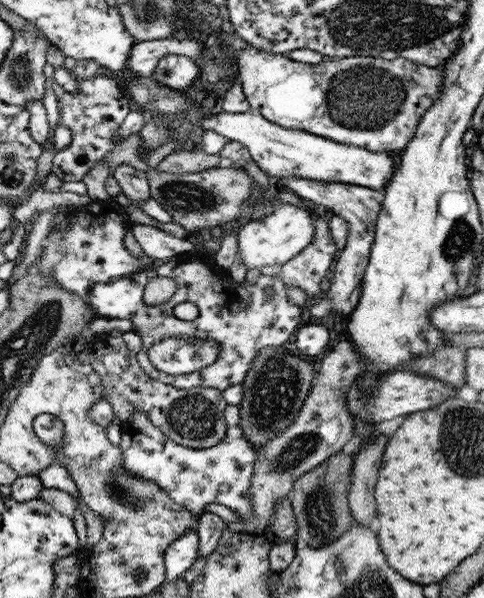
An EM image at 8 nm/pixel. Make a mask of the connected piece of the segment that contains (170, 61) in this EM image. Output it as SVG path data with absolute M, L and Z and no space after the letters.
M167 54L157 62L152 77L168 87L186 89L190 85L198 85L200 69L187 56Z

